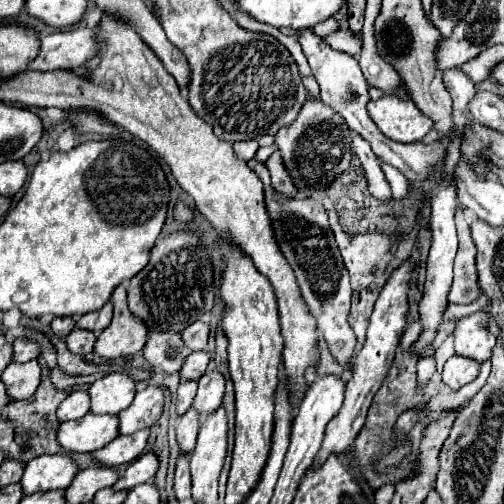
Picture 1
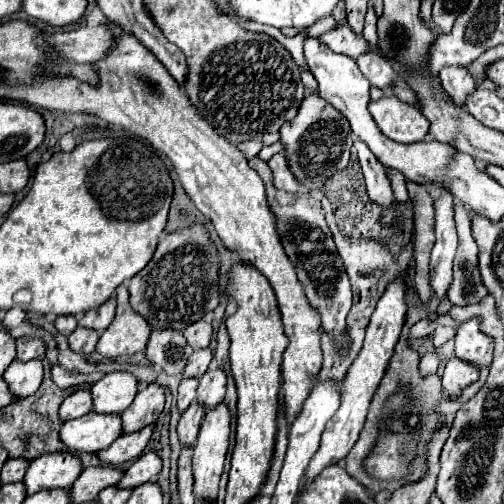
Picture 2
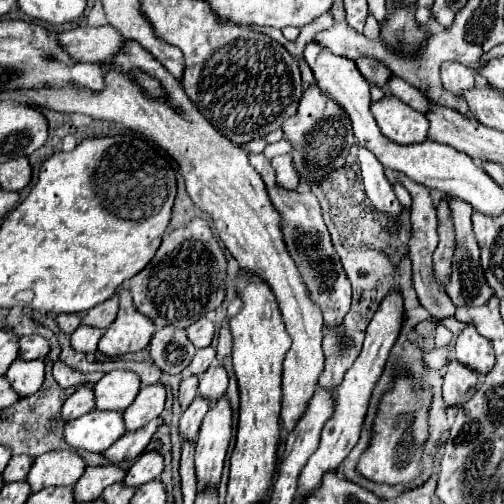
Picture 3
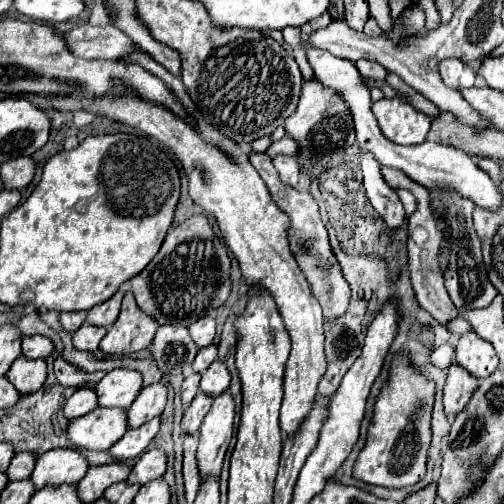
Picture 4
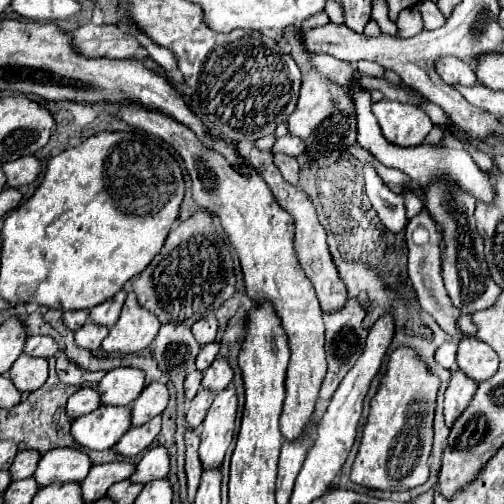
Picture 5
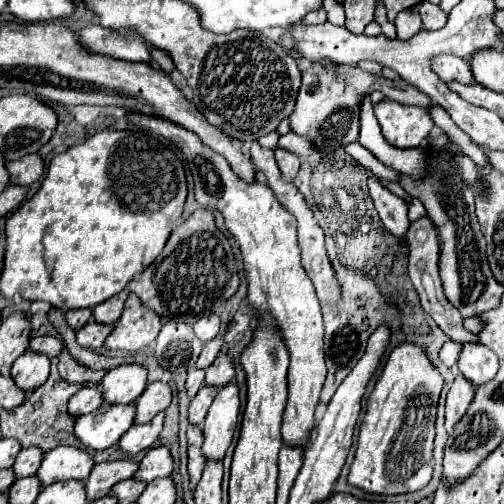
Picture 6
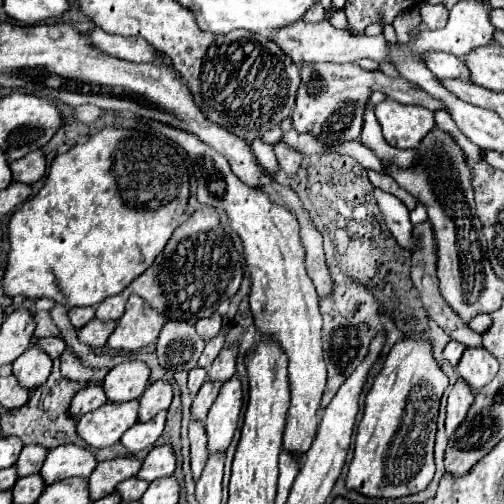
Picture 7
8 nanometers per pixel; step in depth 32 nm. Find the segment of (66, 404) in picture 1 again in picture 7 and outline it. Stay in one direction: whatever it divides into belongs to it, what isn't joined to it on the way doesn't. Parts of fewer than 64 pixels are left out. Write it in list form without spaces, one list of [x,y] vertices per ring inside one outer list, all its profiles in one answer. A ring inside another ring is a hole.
[[[90,384],[90,386],[82,388],[80,392],[76,392],[76,396],[72,398],[72,404],[70,404],[70,412],[72,412],[72,416],[80,418],[80,416],[100,408],[104,402],[106,402],[104,390],[98,384]]]

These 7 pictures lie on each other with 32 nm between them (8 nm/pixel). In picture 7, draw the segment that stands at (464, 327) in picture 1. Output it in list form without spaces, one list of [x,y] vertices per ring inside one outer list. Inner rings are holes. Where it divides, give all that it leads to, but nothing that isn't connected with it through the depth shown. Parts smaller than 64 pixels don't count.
[[[468,346],[458,362],[460,376],[470,384],[472,392],[478,394],[482,386],[492,382],[498,372],[498,360],[486,348],[472,348]]]

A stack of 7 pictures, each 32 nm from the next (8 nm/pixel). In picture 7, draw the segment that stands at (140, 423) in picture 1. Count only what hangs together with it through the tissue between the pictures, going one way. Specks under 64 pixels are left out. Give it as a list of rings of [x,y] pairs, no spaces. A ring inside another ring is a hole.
[[[164,380],[152,382],[140,396],[138,422],[152,420],[160,410],[168,410],[170,402],[172,402],[172,386]]]

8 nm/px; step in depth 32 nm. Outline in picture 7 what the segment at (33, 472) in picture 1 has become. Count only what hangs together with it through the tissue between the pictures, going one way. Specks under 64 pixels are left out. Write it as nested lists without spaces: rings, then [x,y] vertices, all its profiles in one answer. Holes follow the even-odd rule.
[[[64,444],[60,448],[52,448],[40,468],[40,476],[44,484],[54,484],[66,478],[88,478],[96,466],[96,460],[90,450]]]

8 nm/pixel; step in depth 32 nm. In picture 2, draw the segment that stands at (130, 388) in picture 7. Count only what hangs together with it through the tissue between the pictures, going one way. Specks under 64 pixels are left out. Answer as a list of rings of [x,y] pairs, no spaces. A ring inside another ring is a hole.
[[[110,372],[92,388],[92,410],[98,414],[120,414],[126,410],[136,392],[138,380],[130,372]]]

